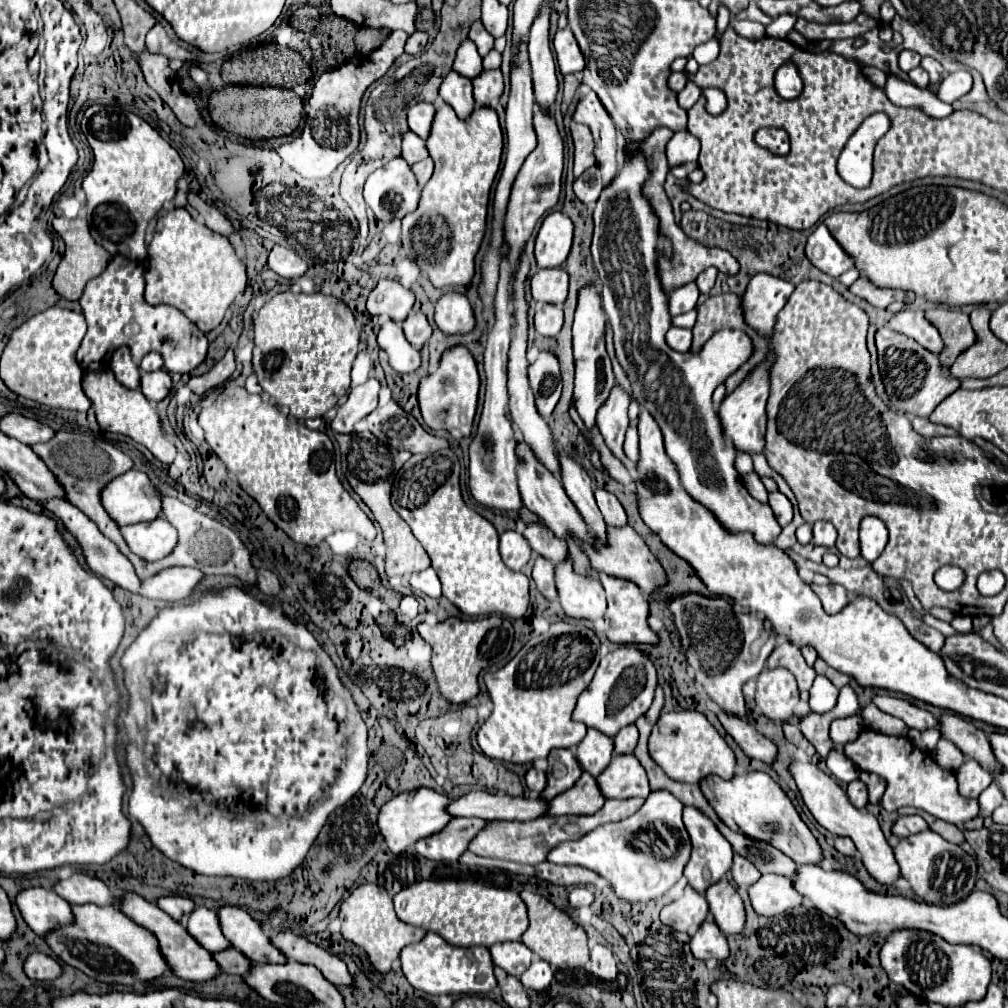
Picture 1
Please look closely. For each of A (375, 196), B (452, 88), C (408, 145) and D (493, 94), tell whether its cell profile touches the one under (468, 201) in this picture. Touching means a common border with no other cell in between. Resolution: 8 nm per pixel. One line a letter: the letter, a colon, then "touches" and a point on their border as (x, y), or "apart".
A: touches (418, 205)
B: touches (455, 111)
C: touches (426, 148)
D: touches (485, 107)

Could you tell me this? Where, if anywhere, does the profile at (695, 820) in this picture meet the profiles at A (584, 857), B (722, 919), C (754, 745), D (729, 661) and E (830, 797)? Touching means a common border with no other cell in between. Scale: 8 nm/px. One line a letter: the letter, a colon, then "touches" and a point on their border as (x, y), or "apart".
A: touches (683, 822)
B: touches (714, 883)
C: apart
D: apart
E: apart

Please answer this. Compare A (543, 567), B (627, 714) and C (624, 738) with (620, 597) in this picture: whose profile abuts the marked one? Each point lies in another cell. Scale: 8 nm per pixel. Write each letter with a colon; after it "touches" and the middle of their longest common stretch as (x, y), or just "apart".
A: apart
B: touches (626, 644)
C: apart

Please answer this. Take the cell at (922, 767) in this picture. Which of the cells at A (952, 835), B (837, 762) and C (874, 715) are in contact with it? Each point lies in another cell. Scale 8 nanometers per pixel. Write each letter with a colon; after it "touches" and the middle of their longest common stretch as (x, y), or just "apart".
A: touches (930, 814)
B: touches (851, 760)
C: touches (883, 732)

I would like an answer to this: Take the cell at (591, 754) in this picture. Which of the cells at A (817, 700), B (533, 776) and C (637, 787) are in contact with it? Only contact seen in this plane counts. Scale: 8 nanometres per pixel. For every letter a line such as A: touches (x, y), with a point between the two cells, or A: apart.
A: apart
B: apart
C: touches (607, 764)

